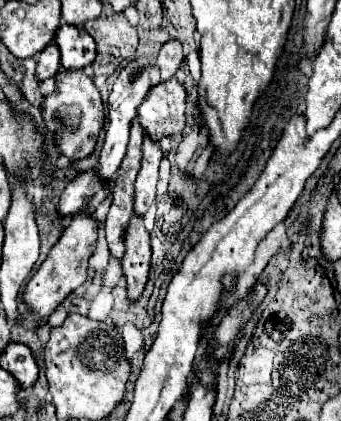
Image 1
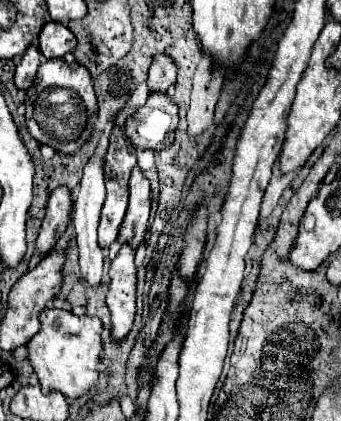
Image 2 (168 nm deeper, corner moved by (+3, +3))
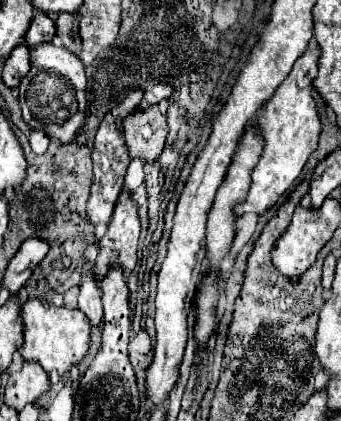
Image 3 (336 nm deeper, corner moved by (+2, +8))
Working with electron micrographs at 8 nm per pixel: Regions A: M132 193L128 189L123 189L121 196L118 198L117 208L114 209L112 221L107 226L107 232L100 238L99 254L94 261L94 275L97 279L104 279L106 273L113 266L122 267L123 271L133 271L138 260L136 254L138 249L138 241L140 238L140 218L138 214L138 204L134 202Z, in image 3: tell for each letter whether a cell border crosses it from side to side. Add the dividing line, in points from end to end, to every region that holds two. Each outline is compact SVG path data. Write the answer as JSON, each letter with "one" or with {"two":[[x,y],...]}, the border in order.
{"A":"one"}

